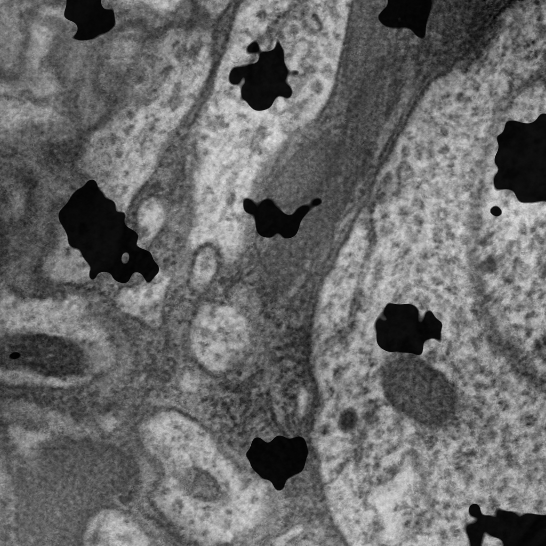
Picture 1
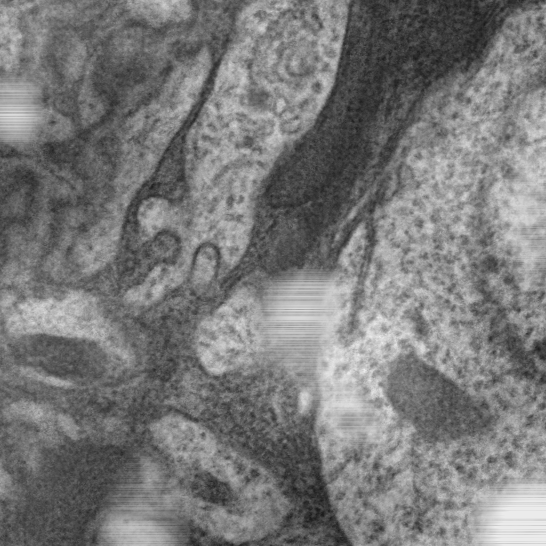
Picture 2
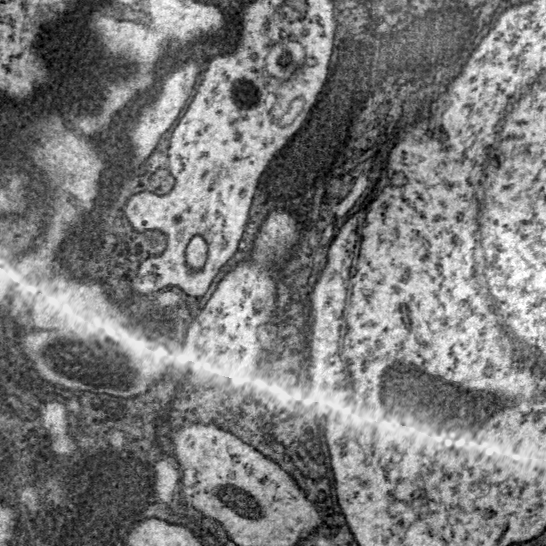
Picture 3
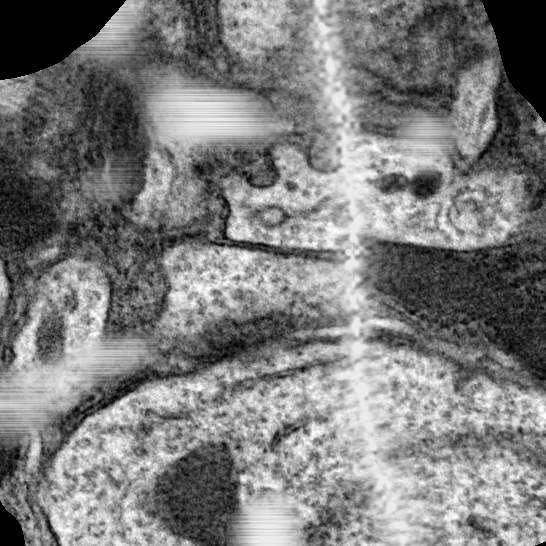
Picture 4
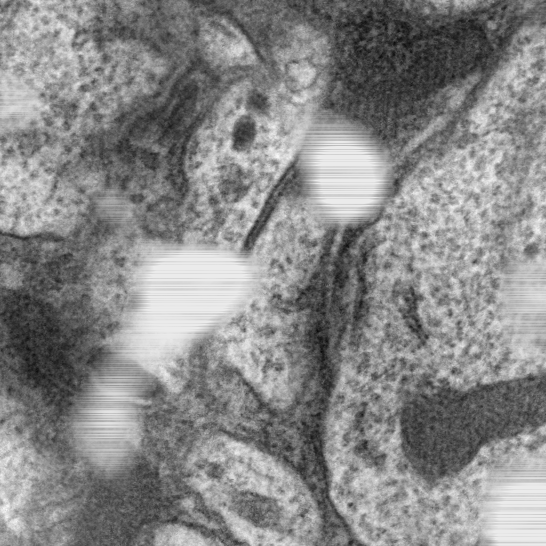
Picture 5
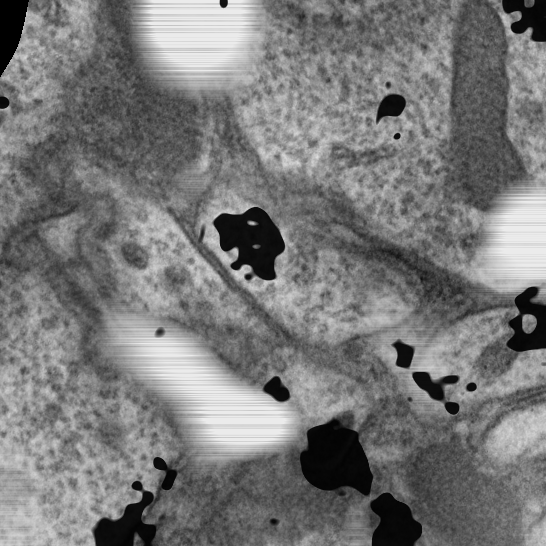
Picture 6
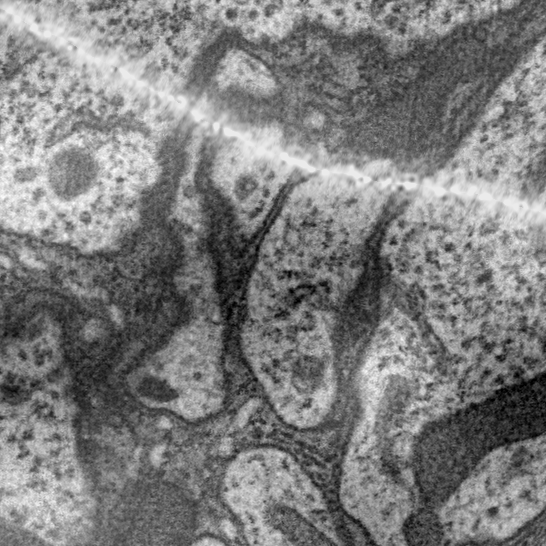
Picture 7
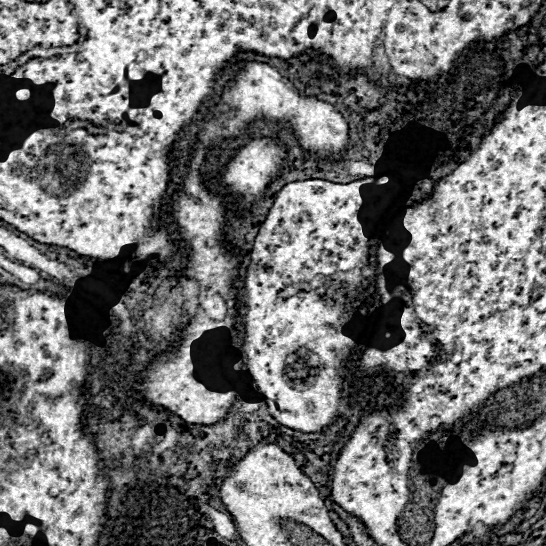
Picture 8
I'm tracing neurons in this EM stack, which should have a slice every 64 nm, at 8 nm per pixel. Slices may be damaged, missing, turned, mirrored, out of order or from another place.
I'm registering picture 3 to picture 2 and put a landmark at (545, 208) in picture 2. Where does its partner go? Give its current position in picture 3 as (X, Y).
(534, 204)

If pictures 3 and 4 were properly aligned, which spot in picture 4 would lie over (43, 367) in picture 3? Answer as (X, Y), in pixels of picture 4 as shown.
(105, 92)

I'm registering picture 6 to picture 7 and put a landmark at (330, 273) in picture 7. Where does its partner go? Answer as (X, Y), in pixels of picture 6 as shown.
(287, 226)

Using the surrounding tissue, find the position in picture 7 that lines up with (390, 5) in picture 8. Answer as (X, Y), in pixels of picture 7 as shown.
(382, 2)

